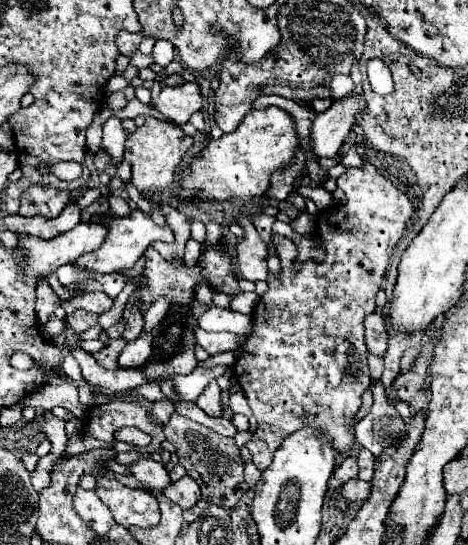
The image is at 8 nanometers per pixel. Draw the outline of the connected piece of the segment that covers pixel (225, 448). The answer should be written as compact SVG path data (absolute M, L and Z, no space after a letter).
M177 412L171 414L171 420L163 428L163 432L165 438L175 446L175 454L179 456L179 464L187 470L187 476L191 476L201 486L201 500L193 508L183 512L185 522L193 522L201 518L209 504L233 508L249 488L247 482L243 480L243 460L239 456L239 448L235 446L235 440L221 436L211 428L205 428Z

